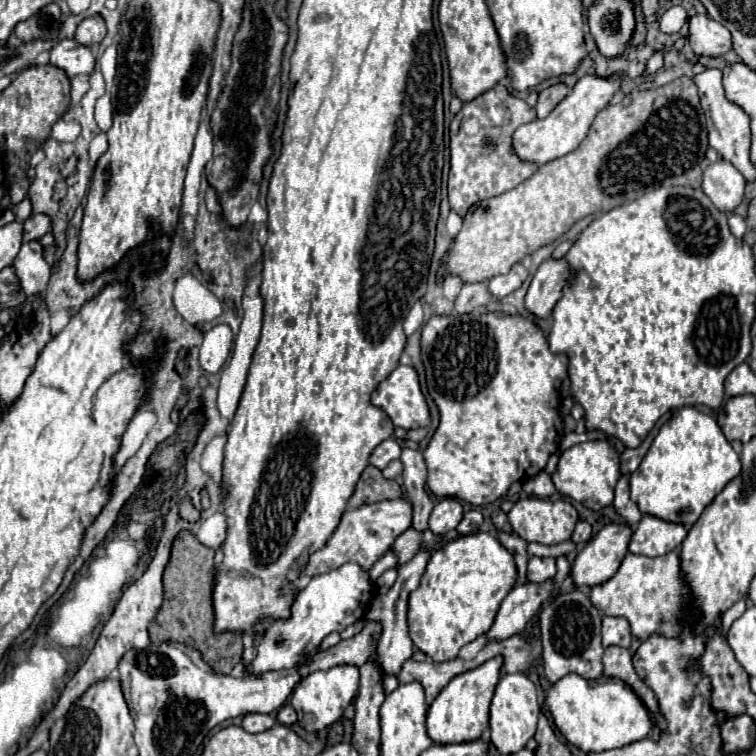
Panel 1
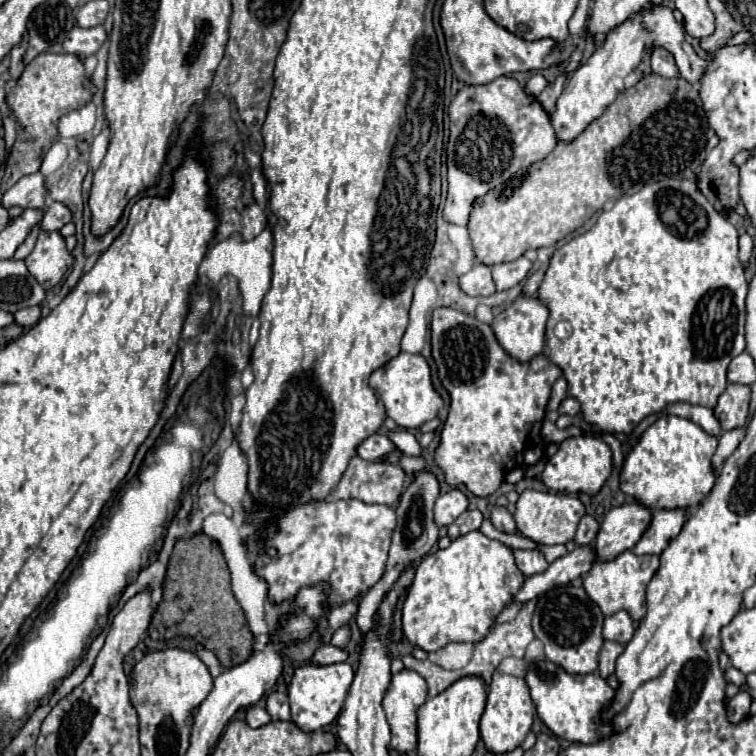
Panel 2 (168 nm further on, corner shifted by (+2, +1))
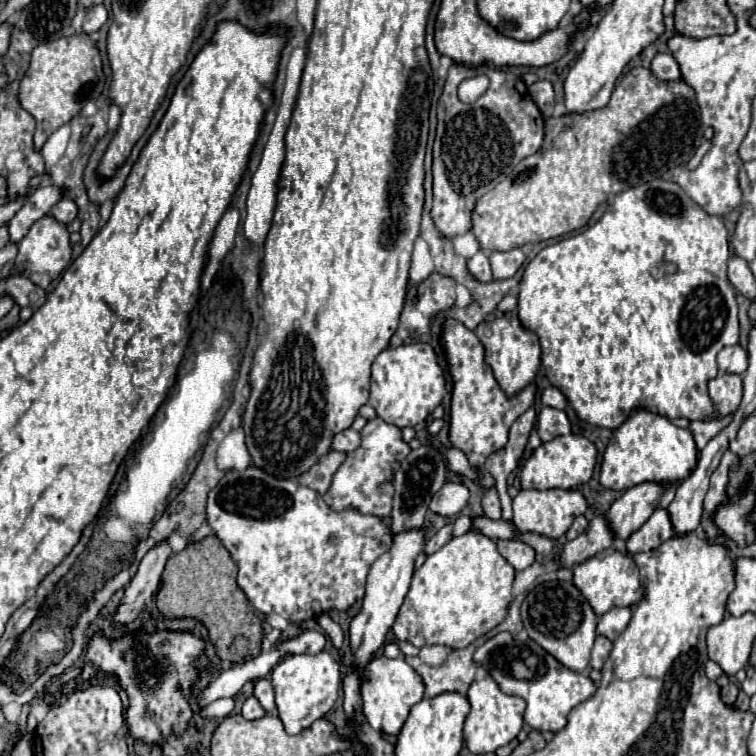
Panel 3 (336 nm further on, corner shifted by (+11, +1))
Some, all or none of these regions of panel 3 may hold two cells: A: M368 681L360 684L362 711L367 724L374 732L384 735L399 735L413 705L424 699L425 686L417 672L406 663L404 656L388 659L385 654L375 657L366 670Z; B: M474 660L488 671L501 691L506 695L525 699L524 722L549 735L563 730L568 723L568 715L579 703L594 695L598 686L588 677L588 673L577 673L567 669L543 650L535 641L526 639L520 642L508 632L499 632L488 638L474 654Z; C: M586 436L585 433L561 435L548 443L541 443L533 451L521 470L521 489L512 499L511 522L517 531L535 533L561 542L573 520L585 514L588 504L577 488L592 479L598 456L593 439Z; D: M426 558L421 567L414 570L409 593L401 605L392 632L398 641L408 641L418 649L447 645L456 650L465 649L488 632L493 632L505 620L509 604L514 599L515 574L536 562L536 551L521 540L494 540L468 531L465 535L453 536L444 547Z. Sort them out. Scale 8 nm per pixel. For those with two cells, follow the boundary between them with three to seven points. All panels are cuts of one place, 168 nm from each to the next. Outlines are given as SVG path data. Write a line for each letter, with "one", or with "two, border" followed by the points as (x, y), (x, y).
A: one
B: one
C: two, border (521, 488), (537, 488), (539, 490), (549, 488), (576, 489)
D: two, border (496, 540), (495, 546), (498, 552), (516, 571)

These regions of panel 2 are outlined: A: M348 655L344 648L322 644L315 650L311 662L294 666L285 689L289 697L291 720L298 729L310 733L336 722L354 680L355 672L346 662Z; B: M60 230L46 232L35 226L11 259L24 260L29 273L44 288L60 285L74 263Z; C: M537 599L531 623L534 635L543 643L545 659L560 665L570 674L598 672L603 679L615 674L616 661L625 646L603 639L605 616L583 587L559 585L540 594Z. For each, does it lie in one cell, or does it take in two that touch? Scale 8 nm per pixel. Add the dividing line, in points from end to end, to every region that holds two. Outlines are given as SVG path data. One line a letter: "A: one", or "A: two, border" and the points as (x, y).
A: two, border (311, 662), (315, 664), (345, 662)
B: two, border (40, 227), (33, 248), (25, 259)
C: two, border (605, 640), (598, 653), (597, 671)

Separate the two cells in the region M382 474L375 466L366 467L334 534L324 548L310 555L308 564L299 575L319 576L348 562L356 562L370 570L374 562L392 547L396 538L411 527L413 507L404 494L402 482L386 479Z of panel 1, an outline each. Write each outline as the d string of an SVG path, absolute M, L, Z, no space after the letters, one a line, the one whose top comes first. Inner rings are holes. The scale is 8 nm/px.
M368 465L360 476L356 490L348 501L350 511L364 504L383 502L405 496L402 482L397 479L386 479L382 471L375 466Z
M406 496L364 504L352 511L346 509L340 519L340 524L328 539L326 546L310 555L308 564L299 575L319 576L348 562L356 562L365 570L370 570L374 562L392 547L396 538L411 527L412 518L413 507Z

